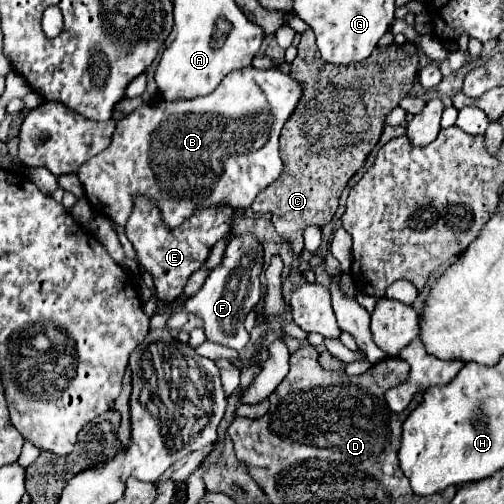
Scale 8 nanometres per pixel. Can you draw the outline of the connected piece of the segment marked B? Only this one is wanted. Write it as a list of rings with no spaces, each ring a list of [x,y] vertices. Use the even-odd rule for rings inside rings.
[[[247,67],[235,73],[229,73],[219,87],[195,99],[179,99],[171,103],[153,103],[143,105],[117,121],[117,129],[111,137],[107,149],[99,155],[87,159],[77,175],[83,183],[87,201],[101,209],[101,213],[111,219],[113,223],[125,227],[131,211],[135,207],[135,197],[143,193],[143,197],[151,197],[155,207],[161,213],[161,221],[167,229],[181,227],[187,217],[195,211],[209,209],[209,207],[231,207],[231,209],[245,209],[263,191],[271,185],[281,173],[281,157],[279,157],[279,131],[295,109],[299,101],[301,87],[291,77],[285,75],[281,69],[255,69]],[[171,117],[181,117],[177,125],[171,123]]]

